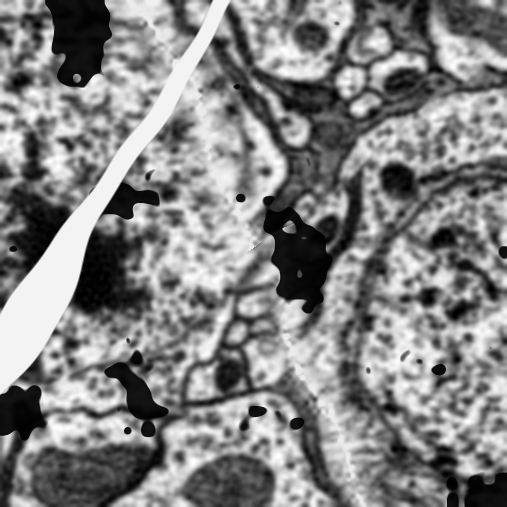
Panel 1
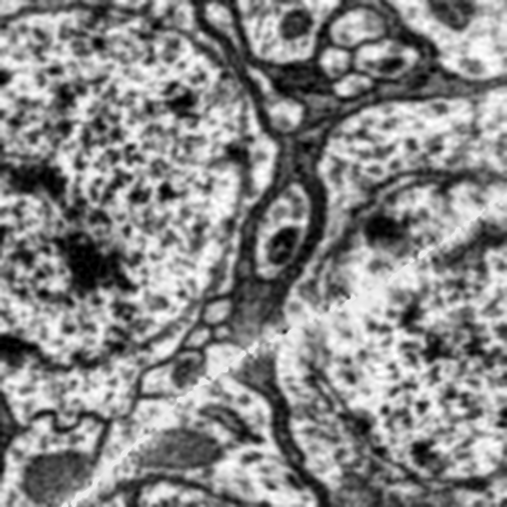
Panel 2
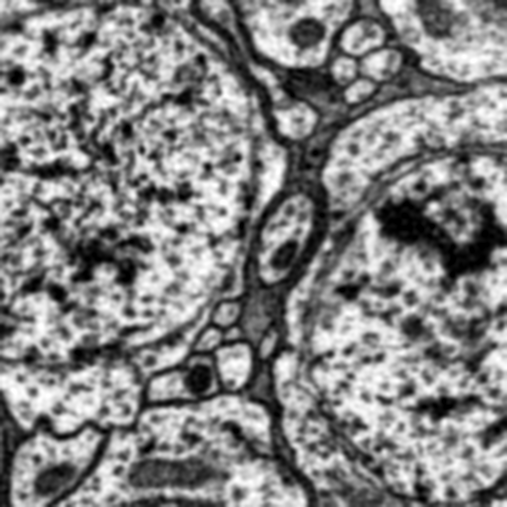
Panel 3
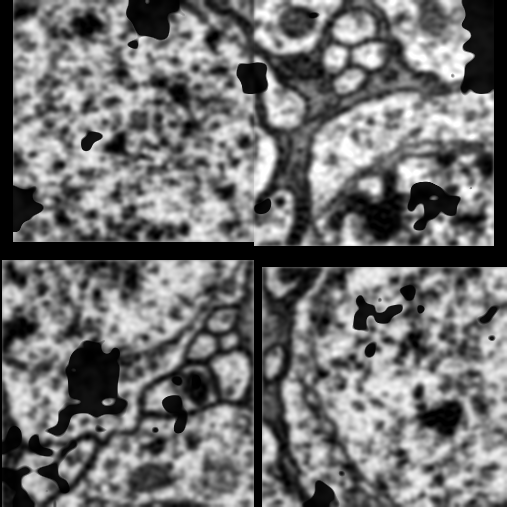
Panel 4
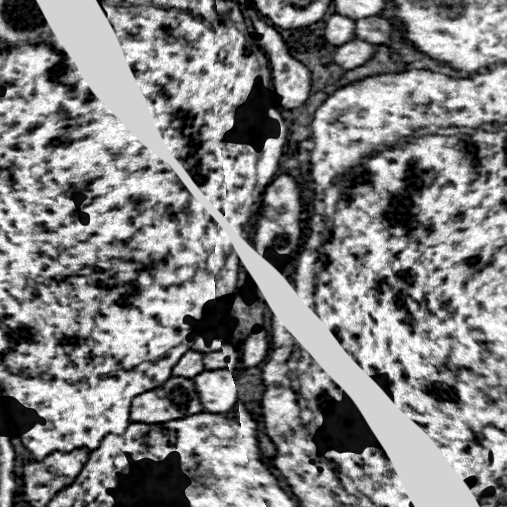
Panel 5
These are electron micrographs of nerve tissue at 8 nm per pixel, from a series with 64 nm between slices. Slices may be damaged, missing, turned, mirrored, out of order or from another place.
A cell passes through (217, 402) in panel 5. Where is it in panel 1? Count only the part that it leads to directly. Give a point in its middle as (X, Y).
(265, 362)

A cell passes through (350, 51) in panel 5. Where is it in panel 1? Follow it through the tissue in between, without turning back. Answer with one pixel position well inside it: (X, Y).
(362, 108)

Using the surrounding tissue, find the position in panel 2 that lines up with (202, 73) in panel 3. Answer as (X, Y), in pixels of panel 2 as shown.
(202, 79)

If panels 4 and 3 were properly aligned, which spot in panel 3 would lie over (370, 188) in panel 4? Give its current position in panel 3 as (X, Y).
(389, 188)

